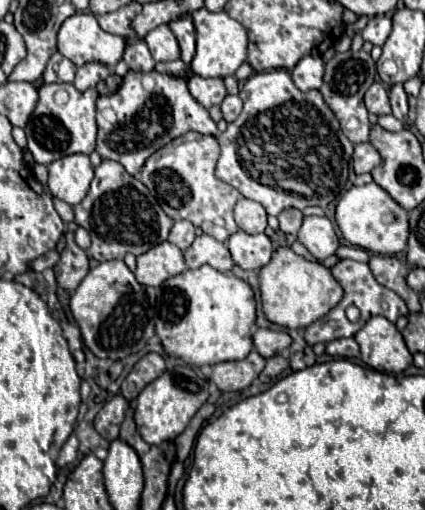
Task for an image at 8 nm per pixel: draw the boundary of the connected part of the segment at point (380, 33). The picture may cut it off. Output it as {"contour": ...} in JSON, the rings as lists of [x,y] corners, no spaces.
{"contour":[[[374,16],[368,20],[366,28],[360,34],[366,42],[382,46],[386,42],[386,38],[390,36],[390,28],[392,28],[392,22],[388,16]]]}

